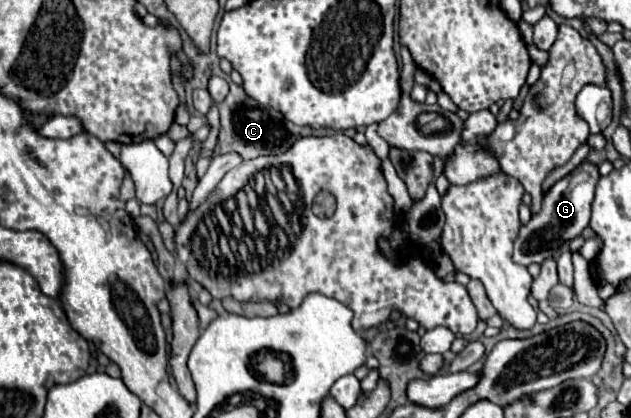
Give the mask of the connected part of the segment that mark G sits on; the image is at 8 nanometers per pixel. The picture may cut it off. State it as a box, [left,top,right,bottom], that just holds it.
[513,163,599,267]

